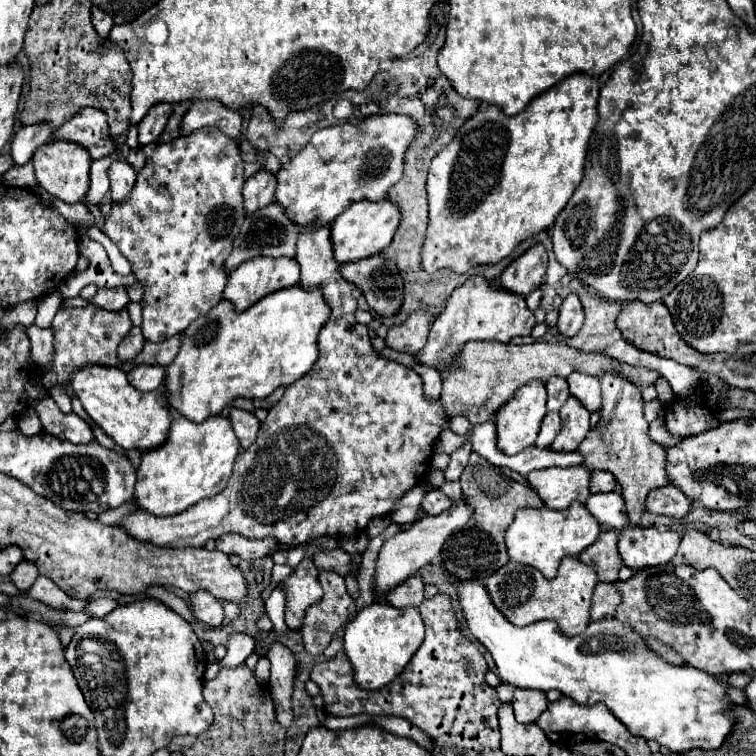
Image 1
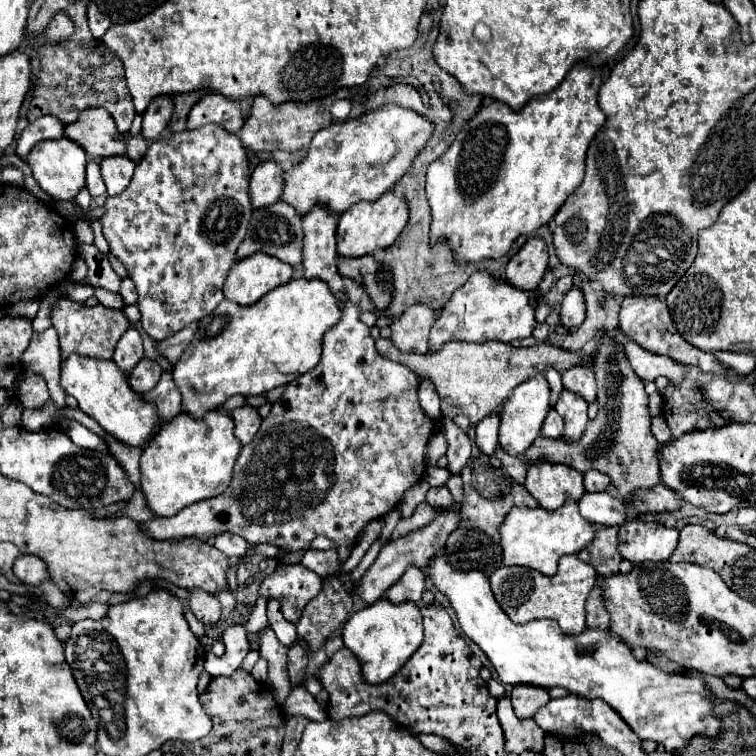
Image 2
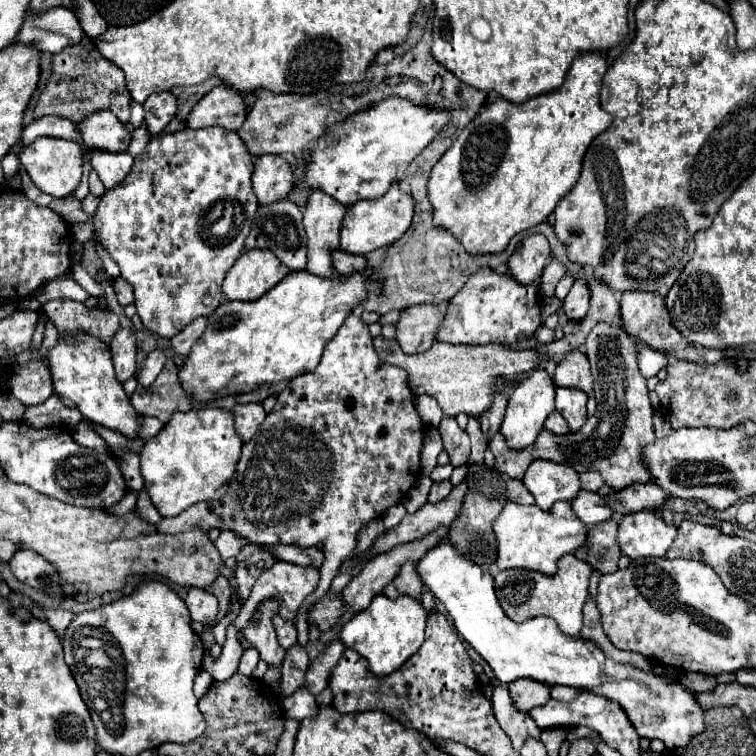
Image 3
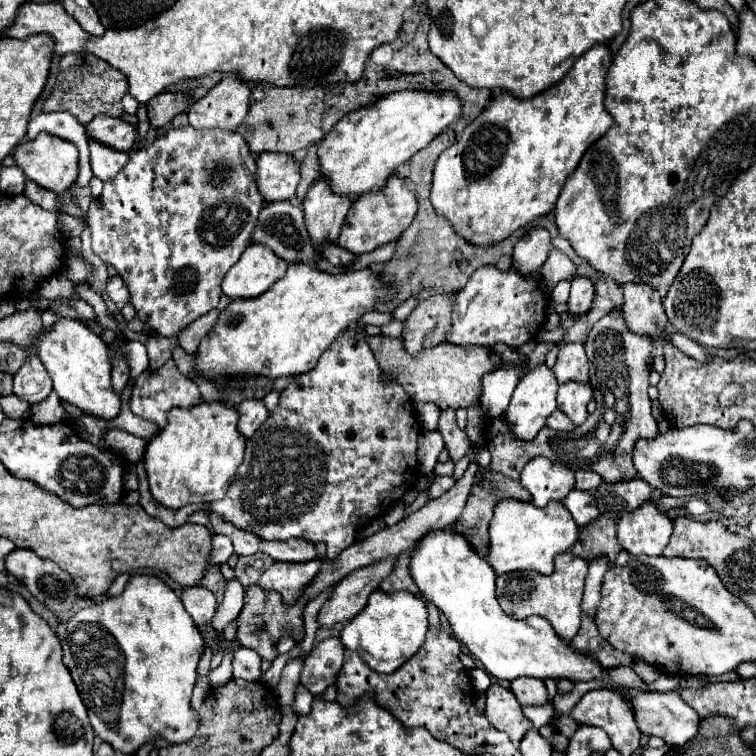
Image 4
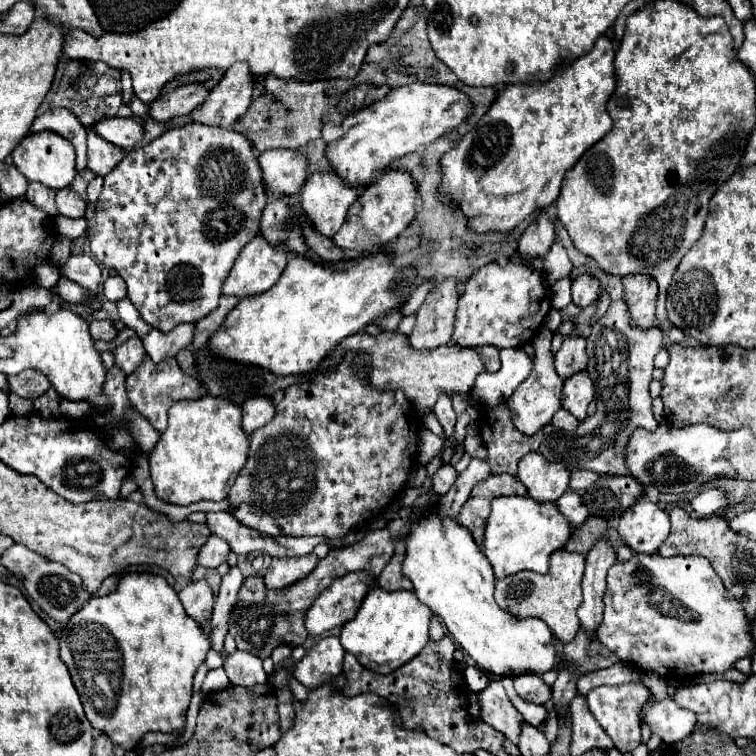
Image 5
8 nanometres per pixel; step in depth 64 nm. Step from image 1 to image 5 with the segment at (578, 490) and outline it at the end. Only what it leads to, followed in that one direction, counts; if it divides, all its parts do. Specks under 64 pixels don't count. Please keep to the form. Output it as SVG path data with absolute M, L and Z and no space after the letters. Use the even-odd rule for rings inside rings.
M526 454L518 462L518 478L536 502L554 502L568 490L570 472L556 462L540 458L540 454Z

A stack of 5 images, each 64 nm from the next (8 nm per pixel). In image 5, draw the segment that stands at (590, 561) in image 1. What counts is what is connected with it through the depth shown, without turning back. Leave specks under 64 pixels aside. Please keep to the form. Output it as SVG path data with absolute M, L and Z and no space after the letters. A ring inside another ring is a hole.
M590 516L582 526L574 528L572 534L570 534L570 540L566 542L566 550L568 552L578 552L578 554L586 554L594 540L600 538L602 530L606 528L606 520L604 518L598 518L598 516Z

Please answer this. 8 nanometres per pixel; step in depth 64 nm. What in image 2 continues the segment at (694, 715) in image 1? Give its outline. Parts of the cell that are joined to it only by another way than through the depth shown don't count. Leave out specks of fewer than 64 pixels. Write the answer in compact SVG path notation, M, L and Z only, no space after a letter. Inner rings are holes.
M446 554L434 556L424 566L424 572L450 602L466 638L478 644L488 656L502 684L562 686L582 698L602 698L642 740L654 740L662 744L666 752L686 748L698 734L708 738L718 736L722 726L712 714L710 692L702 680L670 674L648 662L638 662L632 650L608 630L584 630L578 636L570 636L560 632L560 626L548 618L514 624L496 604L490 578L482 570L452 566Z

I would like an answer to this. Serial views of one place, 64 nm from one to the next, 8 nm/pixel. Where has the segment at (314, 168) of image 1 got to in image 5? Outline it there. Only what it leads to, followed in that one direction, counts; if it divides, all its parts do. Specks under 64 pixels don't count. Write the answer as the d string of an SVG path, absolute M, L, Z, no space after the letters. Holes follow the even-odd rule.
M412 82L390 90L382 100L370 104L366 110L350 114L342 120L342 136L328 144L328 160L336 174L350 186L368 186L372 174L384 170L392 160L412 154L448 130L458 128L464 118L472 114L472 102L454 86L436 86L424 82Z

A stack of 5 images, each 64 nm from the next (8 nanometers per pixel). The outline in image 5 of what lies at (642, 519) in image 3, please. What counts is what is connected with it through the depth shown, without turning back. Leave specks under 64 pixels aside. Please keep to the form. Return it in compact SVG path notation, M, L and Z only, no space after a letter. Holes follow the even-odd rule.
M642 494L640 502L620 516L618 532L634 552L656 554L658 546L670 534L668 512L658 508L658 504L650 502L648 496Z

